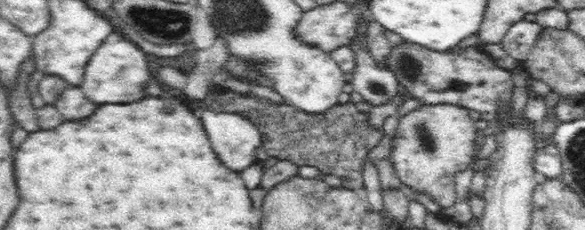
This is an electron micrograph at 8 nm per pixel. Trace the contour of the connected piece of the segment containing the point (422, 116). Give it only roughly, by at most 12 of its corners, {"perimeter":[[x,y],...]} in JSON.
{"perimeter":[[422,105],[398,122],[398,179],[455,203],[475,143],[469,109]]}

